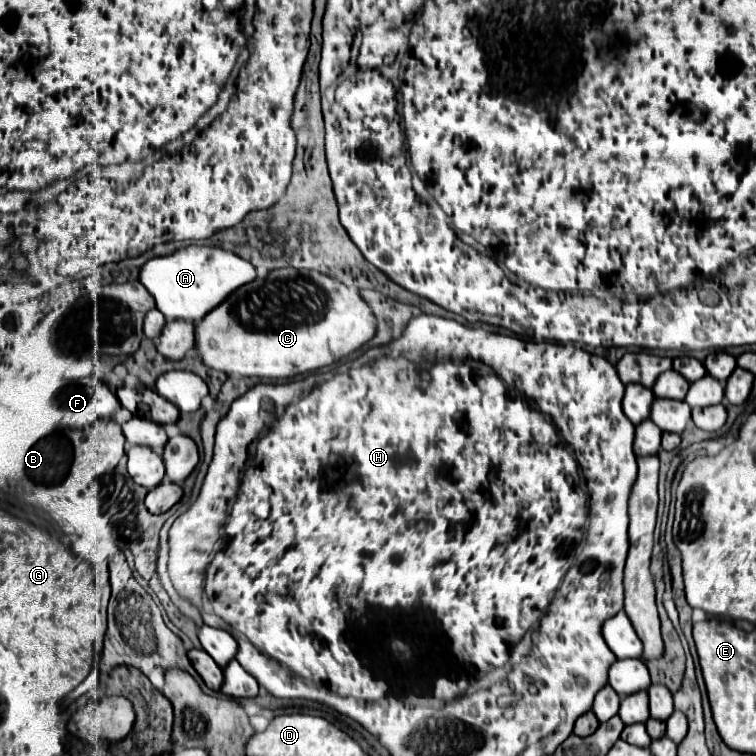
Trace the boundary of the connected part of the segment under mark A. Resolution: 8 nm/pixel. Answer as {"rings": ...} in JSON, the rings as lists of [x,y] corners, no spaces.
{"rings":[[[189,245],[167,257],[155,257],[141,269],[139,281],[145,283],[147,291],[155,297],[157,309],[171,319],[185,319],[199,323],[225,295],[231,295],[237,287],[255,279],[255,267],[237,257],[231,251],[219,247],[197,247]]]}

